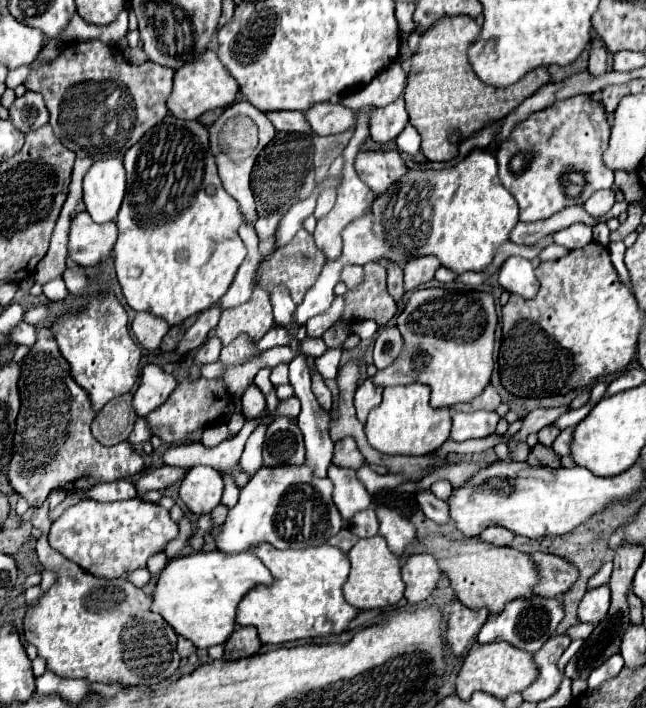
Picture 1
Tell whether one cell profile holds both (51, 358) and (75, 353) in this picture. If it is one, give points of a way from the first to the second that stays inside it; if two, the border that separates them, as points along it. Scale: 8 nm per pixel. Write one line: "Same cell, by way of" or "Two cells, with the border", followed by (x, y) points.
Two cells, with the border (49, 325), (62, 357), (65, 357), (70, 364), (71, 376), (73, 376), (75, 382), (81, 388), (84, 388), (89, 393), (93, 410), (97, 413)

